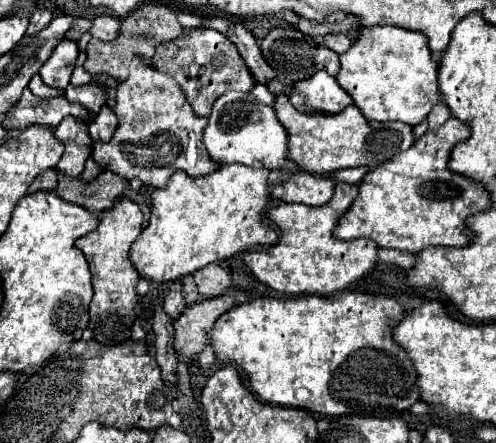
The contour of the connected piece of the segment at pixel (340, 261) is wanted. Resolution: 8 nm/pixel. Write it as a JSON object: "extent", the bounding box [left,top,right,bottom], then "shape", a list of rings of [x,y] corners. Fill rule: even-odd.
{"extent":[243,181,379,295],"shape":[[[339,181],[333,199],[327,205],[289,205],[281,203],[267,211],[267,217],[279,227],[279,243],[247,251],[243,255],[245,265],[255,273],[255,277],[267,287],[283,295],[335,295],[343,291],[349,283],[359,281],[367,275],[375,263],[379,247],[371,239],[341,241],[333,235],[335,225],[347,213],[347,209],[357,199],[359,185],[349,185]]]}

